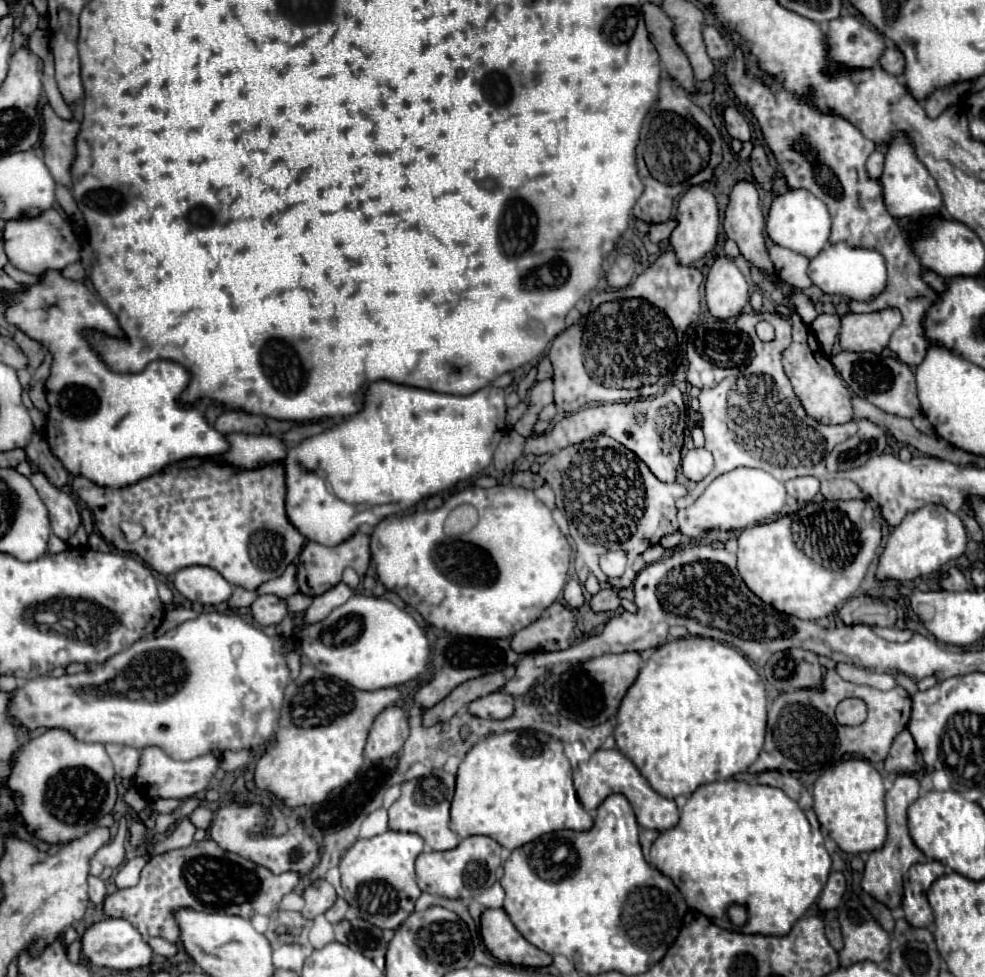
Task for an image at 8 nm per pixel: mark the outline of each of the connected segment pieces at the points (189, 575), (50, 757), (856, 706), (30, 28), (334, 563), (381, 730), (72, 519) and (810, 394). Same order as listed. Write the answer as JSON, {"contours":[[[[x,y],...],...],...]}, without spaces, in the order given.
{"contours":[[[[185,567],[177,571],[173,587],[185,599],[213,607],[225,603],[233,591],[233,587],[211,567]]],[[[47,729],[29,739],[29,745],[21,749],[21,757],[13,761],[13,773],[9,775],[9,789],[17,793],[17,813],[21,813],[29,833],[49,845],[65,845],[99,825],[99,819],[113,811],[117,801],[117,785],[113,781],[113,763],[101,743],[81,743],[63,729]]],[[[845,699],[837,705],[837,721],[841,725],[861,725],[863,723],[863,701]]],[[[27,5],[27,7],[25,7],[25,13],[23,13],[23,19],[21,19],[21,25],[19,25],[21,35],[23,35],[23,37],[29,37],[29,35],[37,29],[37,21],[39,21],[37,11],[33,9],[33,5]]],[[[357,531],[347,541],[343,541],[341,545],[335,545],[335,547],[325,547],[319,543],[307,543],[305,549],[301,551],[299,563],[297,563],[299,591],[303,595],[309,595],[309,597],[317,597],[317,595],[329,591],[333,585],[337,585],[341,581],[341,573],[345,567],[355,569],[359,573],[359,577],[365,575],[365,571],[369,569],[369,535]]],[[[389,705],[389,709],[383,709],[373,721],[365,745],[365,757],[369,757],[371,761],[391,757],[403,749],[407,737],[409,737],[409,723],[403,707]]],[[[33,473],[29,479],[31,479],[33,487],[37,489],[39,497],[43,499],[43,503],[49,509],[49,519],[51,519],[53,533],[61,541],[69,543],[69,539],[75,535],[77,527],[81,525],[77,503],[71,499],[71,495],[53,487],[43,473]]],[[[795,313],[791,317],[793,321],[793,343],[783,351],[783,369],[789,377],[793,391],[797,393],[803,409],[813,417],[815,421],[821,421],[823,425],[843,425],[853,419],[851,409],[851,393],[845,389],[839,373],[831,365],[829,357],[823,353],[819,341],[813,337],[813,331],[801,321],[801,317]]]]}

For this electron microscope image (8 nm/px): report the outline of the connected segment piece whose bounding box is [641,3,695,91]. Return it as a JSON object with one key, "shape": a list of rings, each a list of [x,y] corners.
{"shape":[[[643,3],[641,11],[643,11],[643,17],[645,17],[649,39],[655,45],[655,49],[659,53],[659,59],[665,65],[667,73],[675,81],[679,81],[683,89],[693,91],[695,89],[693,71],[691,71],[691,65],[689,65],[685,53],[679,49],[679,45],[673,37],[671,19],[661,11],[661,7],[657,7],[653,3]]]}

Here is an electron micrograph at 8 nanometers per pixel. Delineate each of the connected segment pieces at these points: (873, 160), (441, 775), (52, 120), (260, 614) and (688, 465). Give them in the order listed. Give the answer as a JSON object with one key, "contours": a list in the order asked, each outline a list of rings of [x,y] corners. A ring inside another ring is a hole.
{"contours":[[[[875,151],[869,161],[867,161],[867,173],[873,177],[873,179],[879,179],[879,175],[883,173],[883,153],[881,151]]],[[[443,769],[433,771],[423,779],[413,779],[401,785],[401,797],[389,807],[389,829],[417,833],[431,849],[453,849],[461,837],[449,829],[449,807],[455,791],[455,775]]],[[[43,105],[43,157],[47,169],[53,173],[53,179],[71,189],[71,175],[69,167],[75,157],[75,135],[79,131],[77,119],[61,119],[51,105]]],[[[261,595],[253,601],[251,615],[255,623],[261,627],[277,625],[287,615],[287,607],[285,607],[285,601],[275,595]]],[[[689,449],[685,451],[683,455],[683,461],[681,461],[681,467],[683,467],[683,475],[691,481],[701,481],[705,479],[711,469],[713,469],[713,455],[707,451],[707,449]]]]}

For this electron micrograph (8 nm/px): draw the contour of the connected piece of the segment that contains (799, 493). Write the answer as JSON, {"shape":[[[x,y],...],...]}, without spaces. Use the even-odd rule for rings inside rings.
{"shape":[[[795,477],[785,483],[785,489],[787,489],[787,495],[807,503],[819,493],[819,481],[815,477]]]}

